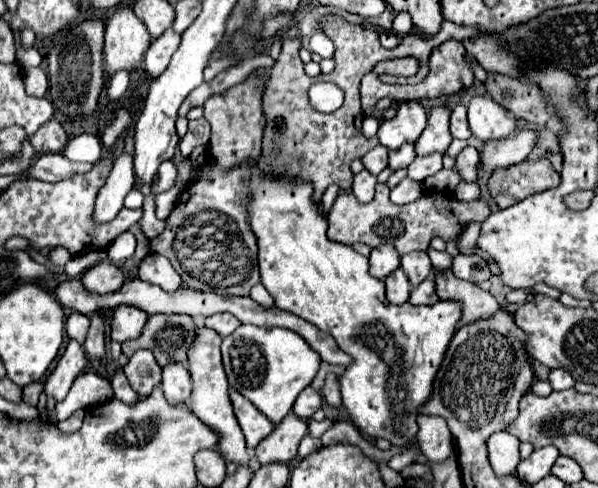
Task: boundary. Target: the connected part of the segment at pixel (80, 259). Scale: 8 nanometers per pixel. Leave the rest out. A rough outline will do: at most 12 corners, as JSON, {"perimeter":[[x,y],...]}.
{"perimeter":[[107,250],[75,256],[63,268],[69,278],[107,258]]}

